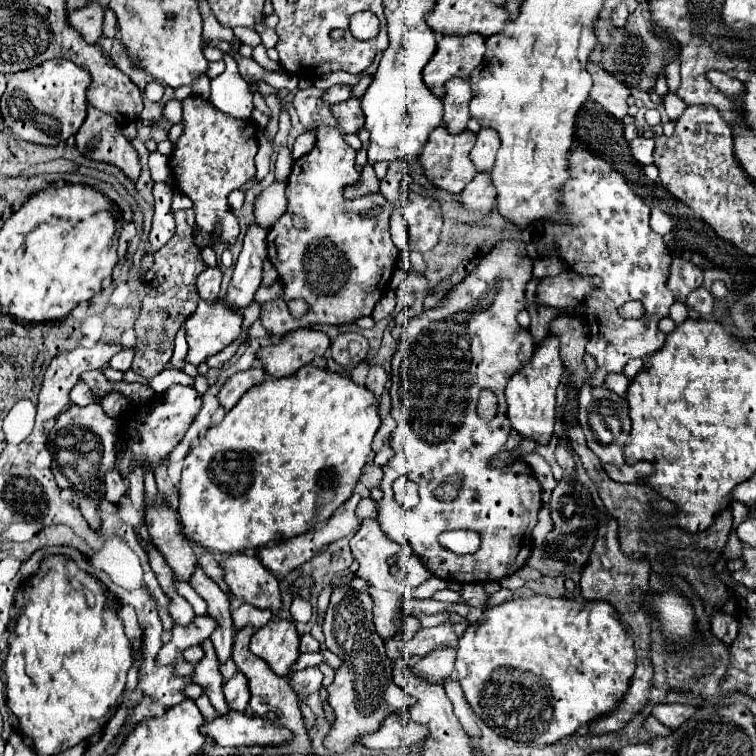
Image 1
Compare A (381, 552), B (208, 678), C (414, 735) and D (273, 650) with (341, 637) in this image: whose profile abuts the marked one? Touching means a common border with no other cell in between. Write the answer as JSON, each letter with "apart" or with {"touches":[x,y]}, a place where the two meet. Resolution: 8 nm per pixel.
{"A":{"touches":[373,618]},"B":"apart","C":{"touches":[380,723]},"D":"apart"}

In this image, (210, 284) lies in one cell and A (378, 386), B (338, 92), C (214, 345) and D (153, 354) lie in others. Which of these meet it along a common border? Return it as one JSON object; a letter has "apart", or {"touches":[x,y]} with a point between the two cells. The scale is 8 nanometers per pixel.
{"A":"apart","B":"apart","C":{"touches":[209,301]},"D":{"touches":[196,285]}}

